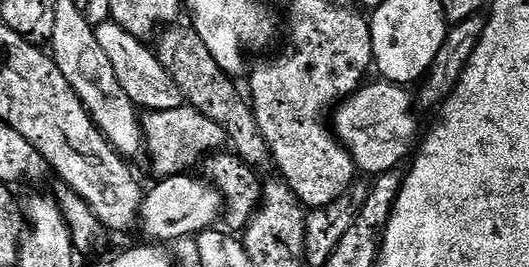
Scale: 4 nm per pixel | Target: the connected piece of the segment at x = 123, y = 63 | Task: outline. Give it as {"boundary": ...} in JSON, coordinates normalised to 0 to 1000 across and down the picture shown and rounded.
{"boundary":[[[214,79],[191,86],[180,105],[180,131],[191,184],[202,202],[204,228],[212,232],[212,258],[217,262],[219,296],[229,330],[259,404],[276,416],[323,416],[350,390],[350,360],[323,288],[319,262],[304,232],[301,210],[293,195],[289,206],[276,176],[280,169],[270,150],[250,139],[233,101]]]}

